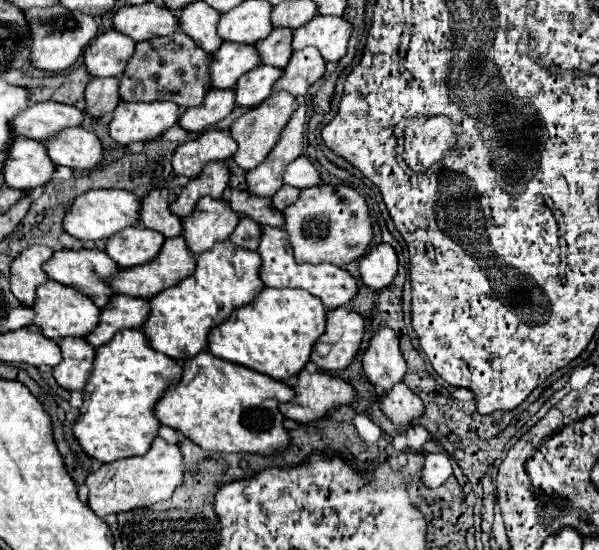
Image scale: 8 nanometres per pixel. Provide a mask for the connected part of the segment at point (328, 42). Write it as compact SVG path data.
M314 16L308 24L294 30L292 50L314 46L326 62L338 62L346 54L352 26L344 18Z

